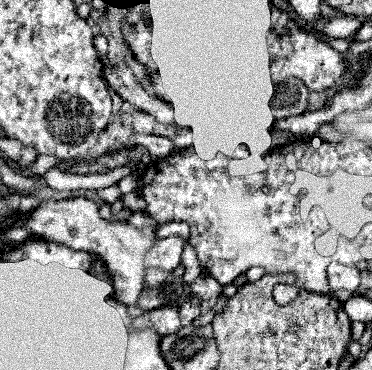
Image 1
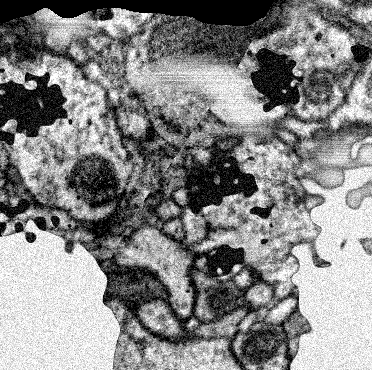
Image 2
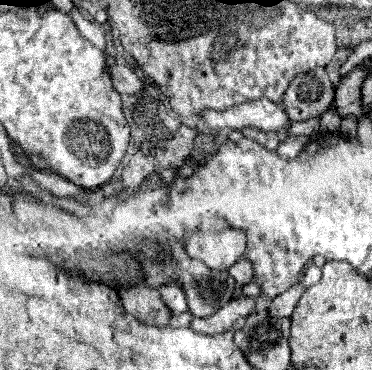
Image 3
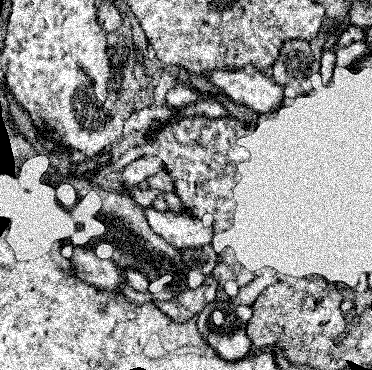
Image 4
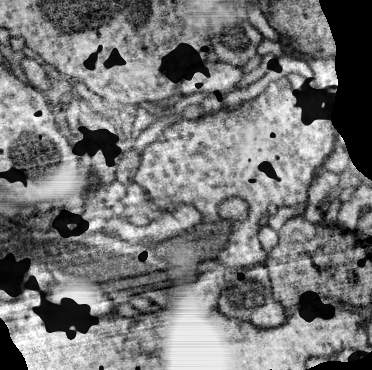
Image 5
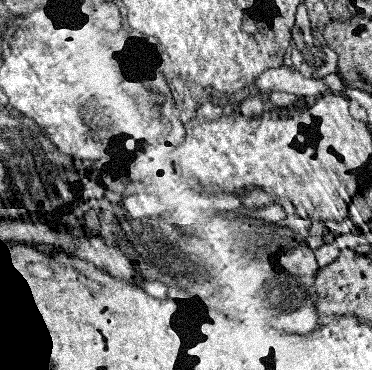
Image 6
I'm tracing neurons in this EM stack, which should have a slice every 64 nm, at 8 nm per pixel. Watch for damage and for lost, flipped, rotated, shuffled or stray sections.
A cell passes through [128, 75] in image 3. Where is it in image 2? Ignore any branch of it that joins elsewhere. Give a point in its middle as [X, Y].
[132, 123]

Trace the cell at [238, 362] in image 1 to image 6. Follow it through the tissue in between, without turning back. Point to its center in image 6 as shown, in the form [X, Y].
[355, 285]

